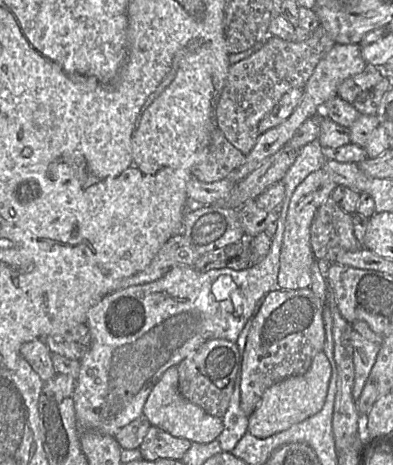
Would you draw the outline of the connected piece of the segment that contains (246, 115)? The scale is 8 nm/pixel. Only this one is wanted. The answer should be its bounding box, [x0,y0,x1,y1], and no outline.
[216,25,335,156]

